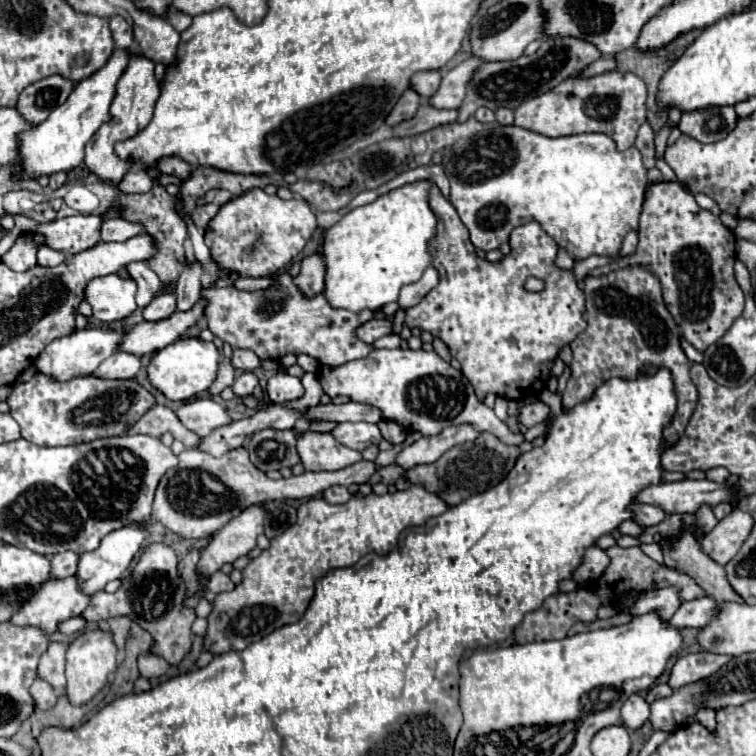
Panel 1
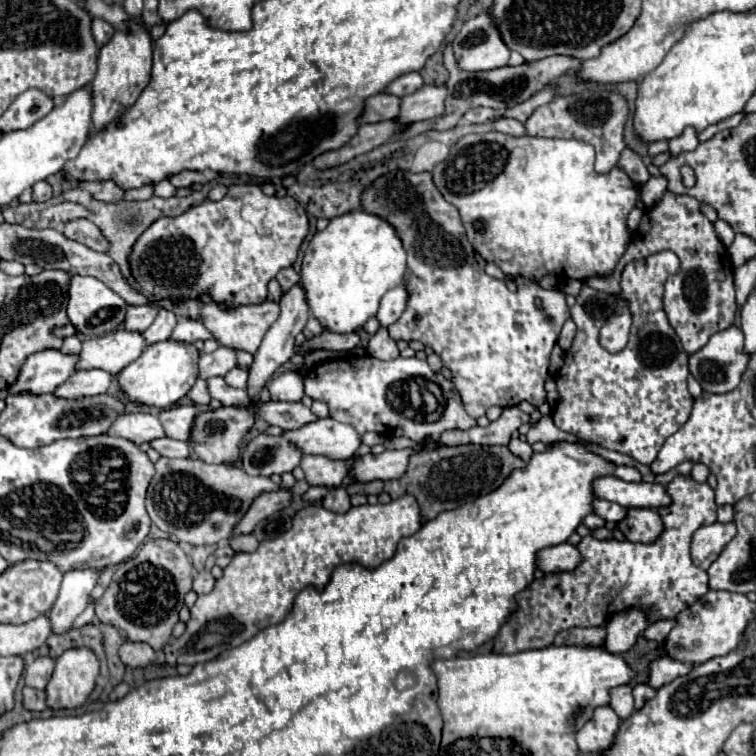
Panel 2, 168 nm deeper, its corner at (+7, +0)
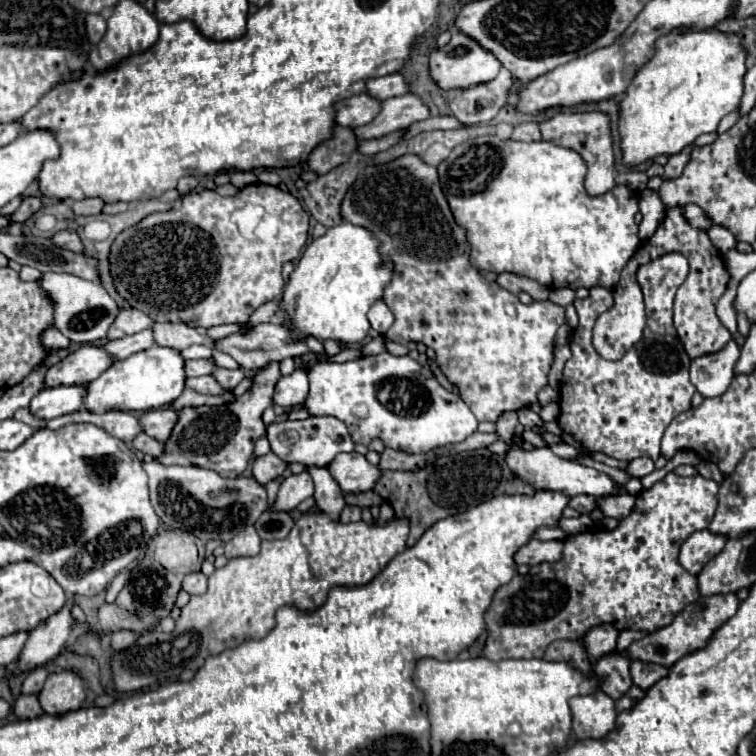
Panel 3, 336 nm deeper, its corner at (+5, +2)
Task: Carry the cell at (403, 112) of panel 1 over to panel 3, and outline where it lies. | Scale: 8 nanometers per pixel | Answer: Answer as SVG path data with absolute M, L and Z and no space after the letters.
M357 94L347 100L335 102L335 122L345 128L357 128L369 124L381 108L381 102L369 94Z

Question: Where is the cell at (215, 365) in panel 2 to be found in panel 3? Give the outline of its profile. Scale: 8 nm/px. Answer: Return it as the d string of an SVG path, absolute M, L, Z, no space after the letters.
M185 360L185 374L187 376L203 376L211 374L217 366L211 364L209 360Z

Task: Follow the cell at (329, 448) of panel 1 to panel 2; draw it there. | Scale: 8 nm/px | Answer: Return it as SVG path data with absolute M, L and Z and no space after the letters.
M303 456L301 468L311 486L339 486L355 460L331 460L327 456Z

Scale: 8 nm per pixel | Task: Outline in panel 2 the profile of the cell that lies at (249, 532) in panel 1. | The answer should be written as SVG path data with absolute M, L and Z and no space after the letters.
M277 490L277 492L269 492L269 494L261 494L253 500L251 508L247 510L247 514L243 516L243 520L239 520L239 524L235 526L233 536L239 534L251 534L253 528L265 520L267 516L271 516L273 512L285 508L291 502L291 494L287 490Z

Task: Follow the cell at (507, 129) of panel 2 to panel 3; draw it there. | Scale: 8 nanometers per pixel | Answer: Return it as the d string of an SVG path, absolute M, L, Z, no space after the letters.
M527 122L527 124L515 126L513 138L515 140L523 140L523 142L539 142L541 140L541 132L539 132L539 126L535 122Z

